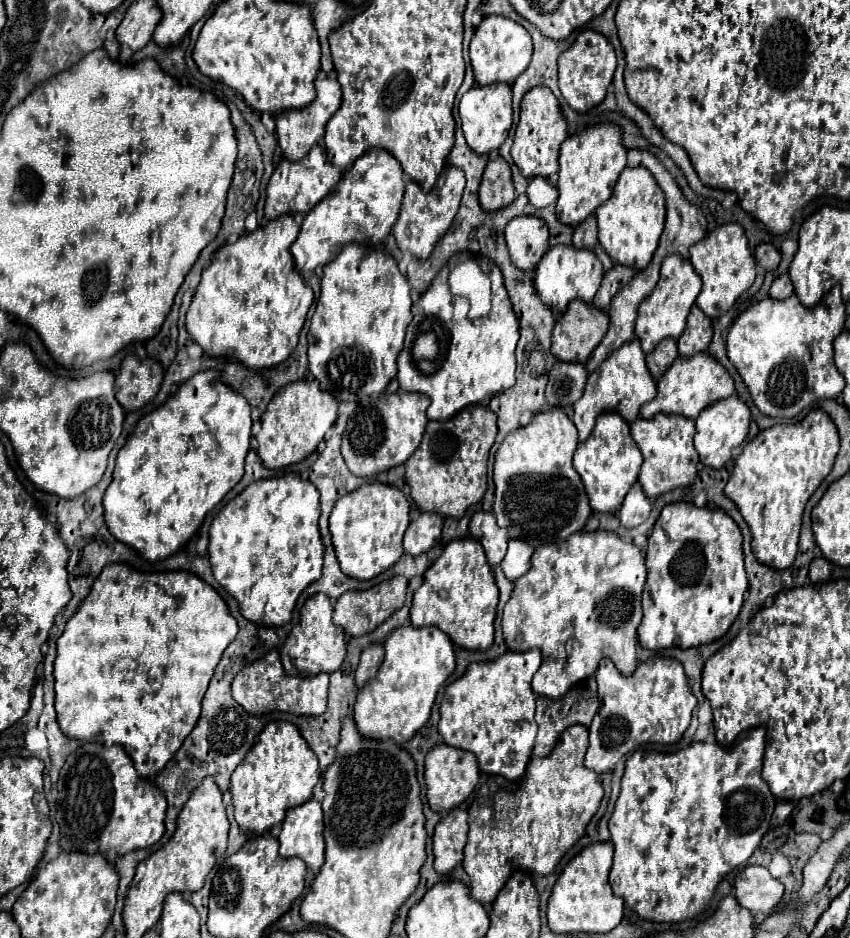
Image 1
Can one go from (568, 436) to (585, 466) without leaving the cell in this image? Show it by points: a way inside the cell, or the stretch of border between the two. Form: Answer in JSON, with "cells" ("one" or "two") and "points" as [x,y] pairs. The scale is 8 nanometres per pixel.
{"cells":"two","points":[[579,443],[573,455],[573,465],[584,483],[593,512]]}

